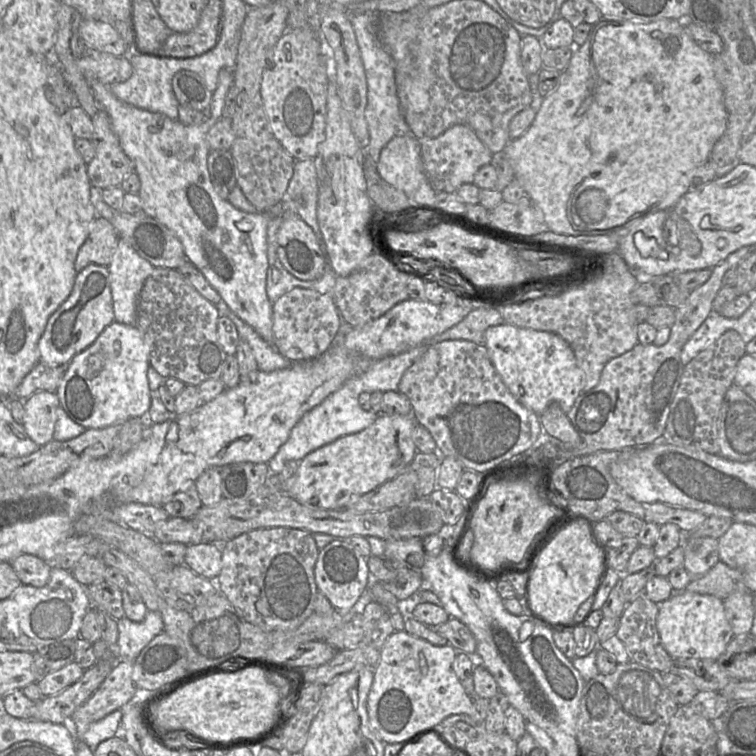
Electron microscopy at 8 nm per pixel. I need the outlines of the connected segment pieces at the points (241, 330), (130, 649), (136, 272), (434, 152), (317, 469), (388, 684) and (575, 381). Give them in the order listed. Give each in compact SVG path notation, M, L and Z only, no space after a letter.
M222 300L215 305L220 316L226 316L235 324L240 339L251 347L258 370L271 372L289 367L293 362L282 356L275 347L265 341L250 325L241 320Z
M147 611L141 622L134 622L123 617L117 621L118 641L114 649L108 649L104 657L117 661L134 662L148 643L164 630L164 623L159 612Z
M119 239L107 268L115 321L129 326L136 325L139 295L154 266L143 259L128 242Z
M465 124L454 125L436 138L420 141L423 168L436 192L456 193L461 185L473 183L477 171L493 159L493 153Z
M378 415L374 423L361 432L342 436L306 455L295 474L283 481L283 492L308 507L346 509L351 501L394 479L409 467L418 452L413 441L416 424L412 415Z
M394 631L386 639L367 697L369 723L379 739L385 744L411 743L410 738L416 732L427 727L439 726L448 716L457 714L473 716L474 702L466 694L462 682L453 669L456 656L457 651L451 645L435 646L405 631Z
M504 323L485 331L485 347L511 394L538 415L551 404L568 413L583 392L585 373L579 367L570 345L557 334Z

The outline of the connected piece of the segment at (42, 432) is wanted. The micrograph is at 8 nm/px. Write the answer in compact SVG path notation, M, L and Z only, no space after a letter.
M56 392L34 393L24 402L23 427L27 435L40 447L53 439L57 422L57 408L61 406Z

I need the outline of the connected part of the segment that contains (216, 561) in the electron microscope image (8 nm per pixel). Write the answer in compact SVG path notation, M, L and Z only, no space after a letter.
M221 544L187 545L184 565L209 581L215 581L221 571Z

